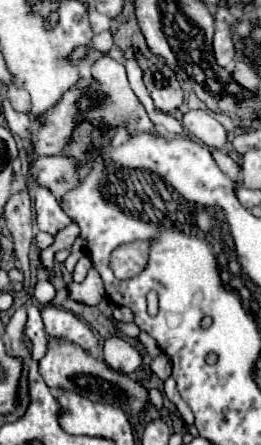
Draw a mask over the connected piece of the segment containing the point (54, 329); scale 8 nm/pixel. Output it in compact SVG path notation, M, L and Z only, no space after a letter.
M49 304L41 308L41 316L49 336L63 336L71 342L77 342L79 346L83 346L85 352L93 352L97 348L97 338L93 336L91 328L85 322L81 322L77 316L73 316L71 312L53 308Z

